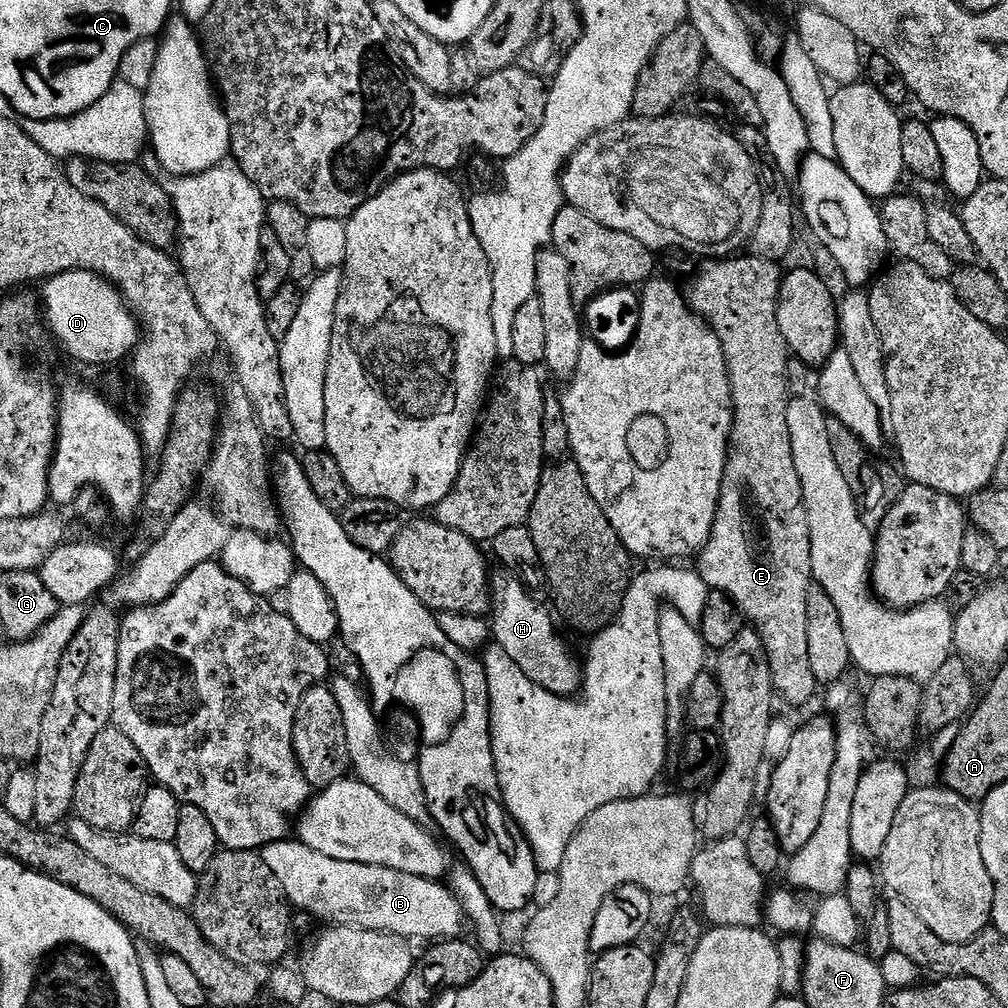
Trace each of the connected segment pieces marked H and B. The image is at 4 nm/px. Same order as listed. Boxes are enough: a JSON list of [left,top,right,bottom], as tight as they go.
[[490,570,582,697],[259,838,466,942]]

